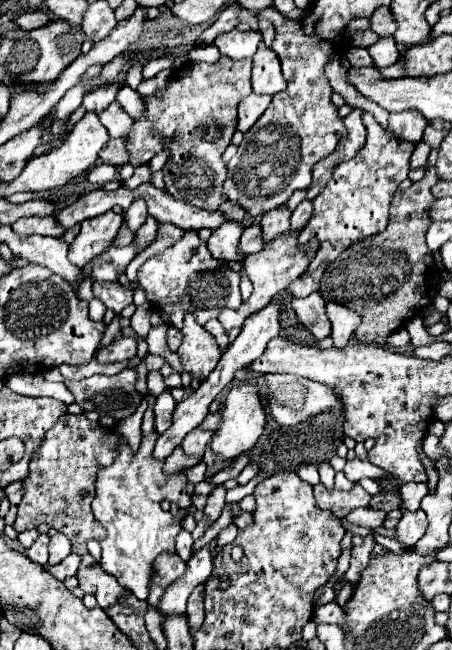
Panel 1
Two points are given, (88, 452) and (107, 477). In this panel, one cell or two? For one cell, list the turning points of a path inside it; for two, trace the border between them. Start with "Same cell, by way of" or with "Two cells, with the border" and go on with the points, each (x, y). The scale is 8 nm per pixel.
Two cells, with the border (94, 515), (91, 503), (95, 498), (96, 474), (99, 472), (99, 465), (110, 465), (114, 458), (116, 458), (120, 436)

